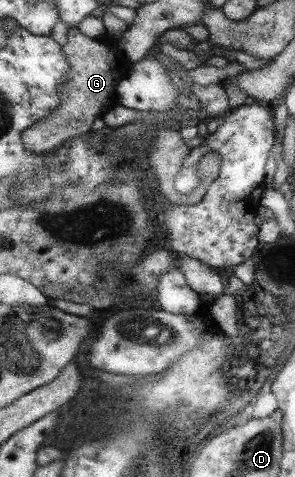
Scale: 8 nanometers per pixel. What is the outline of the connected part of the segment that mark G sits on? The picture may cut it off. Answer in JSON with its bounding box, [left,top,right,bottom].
[23,27,134,153]

